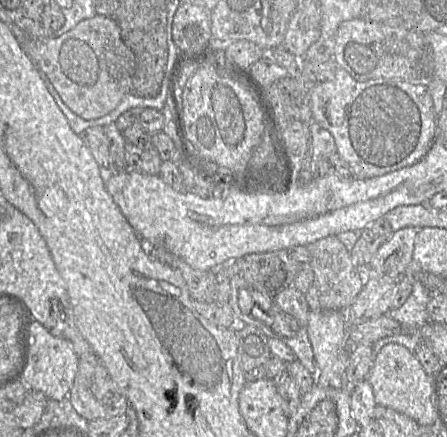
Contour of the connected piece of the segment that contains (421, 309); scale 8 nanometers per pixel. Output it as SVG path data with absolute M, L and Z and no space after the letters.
M416 280L411 295L405 303L397 308L391 309L388 313L390 317L397 320L403 330L392 336L384 337L372 344L374 354L388 343L397 343L405 346L413 352L417 344L422 341L418 334L418 329L429 322L427 305L431 299L431 294L420 280Z

